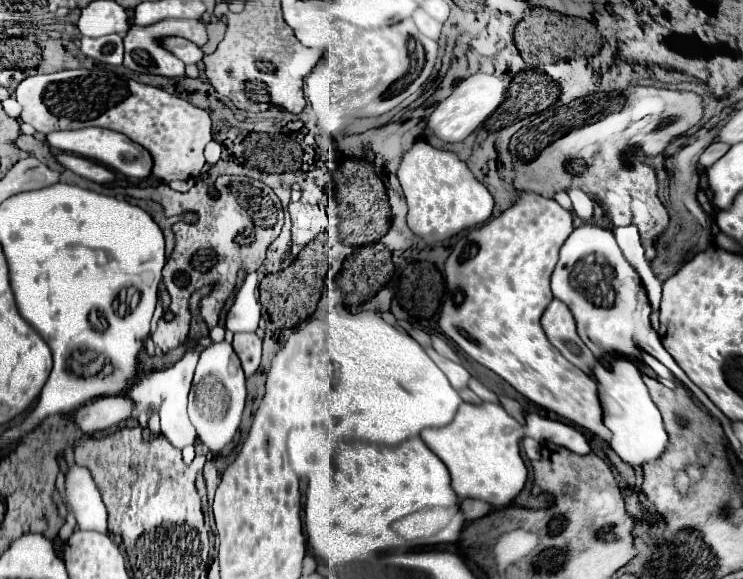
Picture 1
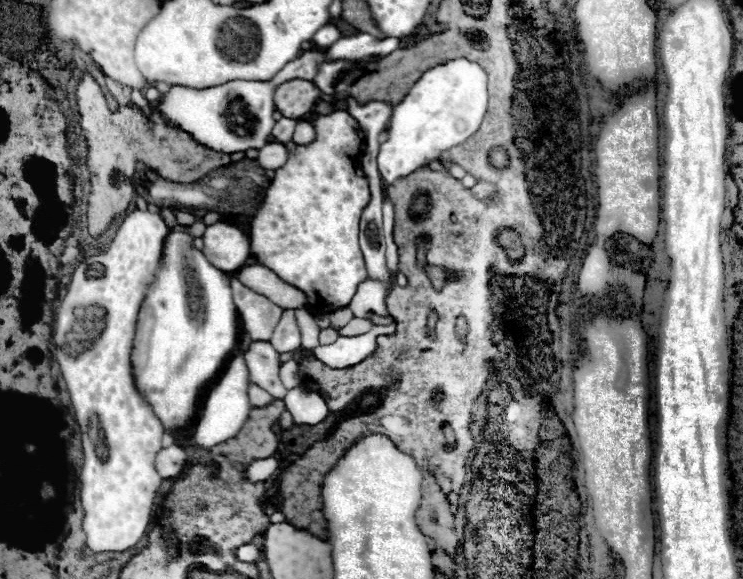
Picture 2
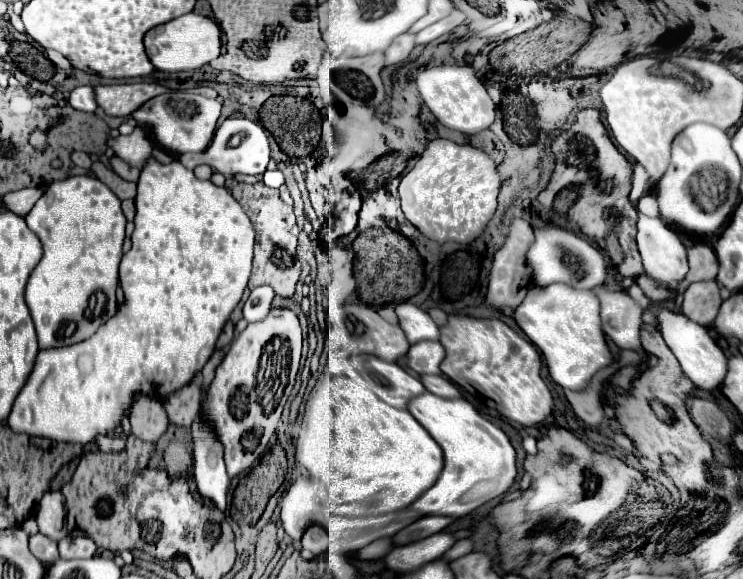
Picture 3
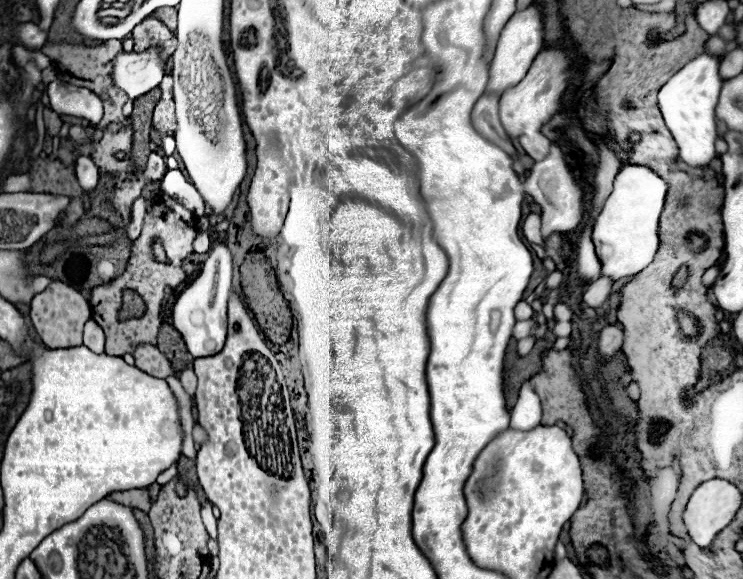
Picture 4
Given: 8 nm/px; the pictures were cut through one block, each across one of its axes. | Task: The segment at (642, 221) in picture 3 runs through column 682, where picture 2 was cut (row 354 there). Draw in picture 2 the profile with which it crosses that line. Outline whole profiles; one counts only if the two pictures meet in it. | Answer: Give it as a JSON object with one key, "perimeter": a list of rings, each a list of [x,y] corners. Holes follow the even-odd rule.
{"perimeter":[[[252,342],[248,352],[244,352],[244,358],[250,368],[250,382],[258,384],[274,398],[286,396],[286,388],[282,386],[278,376],[278,370],[280,370],[278,352],[270,342]]]}

